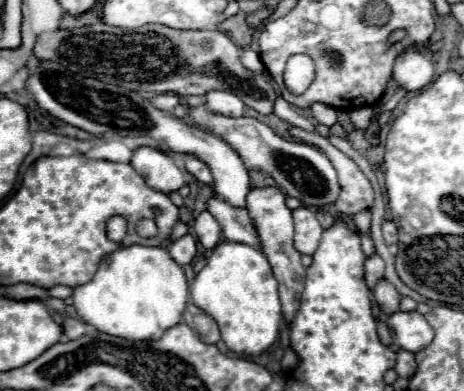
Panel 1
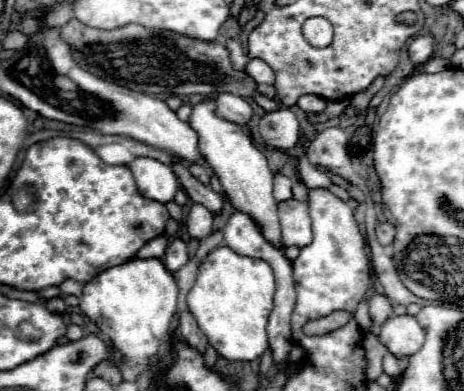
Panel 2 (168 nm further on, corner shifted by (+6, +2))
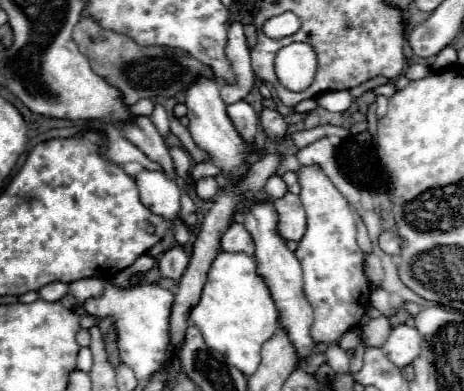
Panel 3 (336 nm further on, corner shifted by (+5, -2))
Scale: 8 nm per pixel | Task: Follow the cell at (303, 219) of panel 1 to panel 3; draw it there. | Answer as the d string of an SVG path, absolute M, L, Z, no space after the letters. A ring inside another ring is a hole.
M287 192L281 198L275 198L275 214L279 214L279 234L287 240L299 242L305 234L305 210L301 206L299 196Z

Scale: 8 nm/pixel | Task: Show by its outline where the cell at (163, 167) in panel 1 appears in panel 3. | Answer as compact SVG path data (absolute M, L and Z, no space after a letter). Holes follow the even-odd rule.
M143 170L135 178L141 202L157 216L165 220L179 218L181 212L181 188L165 172Z

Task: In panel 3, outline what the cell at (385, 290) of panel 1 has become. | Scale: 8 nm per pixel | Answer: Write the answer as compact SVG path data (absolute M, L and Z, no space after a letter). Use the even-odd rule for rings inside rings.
M385 316L371 318L363 326L363 344L365 346L383 346L389 332L391 332L391 324L389 324L389 320Z

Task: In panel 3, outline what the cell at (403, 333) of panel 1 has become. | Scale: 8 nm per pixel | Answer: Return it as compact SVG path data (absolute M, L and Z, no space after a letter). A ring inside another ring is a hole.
M401 324L391 330L387 342L383 344L383 350L395 366L405 368L421 354L421 340L423 338L419 336L419 332L415 328Z

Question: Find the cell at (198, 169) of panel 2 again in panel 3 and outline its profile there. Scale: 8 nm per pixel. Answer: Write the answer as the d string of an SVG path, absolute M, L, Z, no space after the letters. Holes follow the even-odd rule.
M201 178L195 182L195 192L201 200L213 200L217 190L219 190L219 186L217 186L215 178Z

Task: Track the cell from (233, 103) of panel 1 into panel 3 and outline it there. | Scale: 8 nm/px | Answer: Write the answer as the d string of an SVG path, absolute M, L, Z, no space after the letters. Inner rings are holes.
M235 102L227 106L227 116L231 118L235 130L239 130L239 136L245 142L255 142L255 134L257 134L257 126L259 126L259 118L255 114L255 110L247 104L247 102Z

